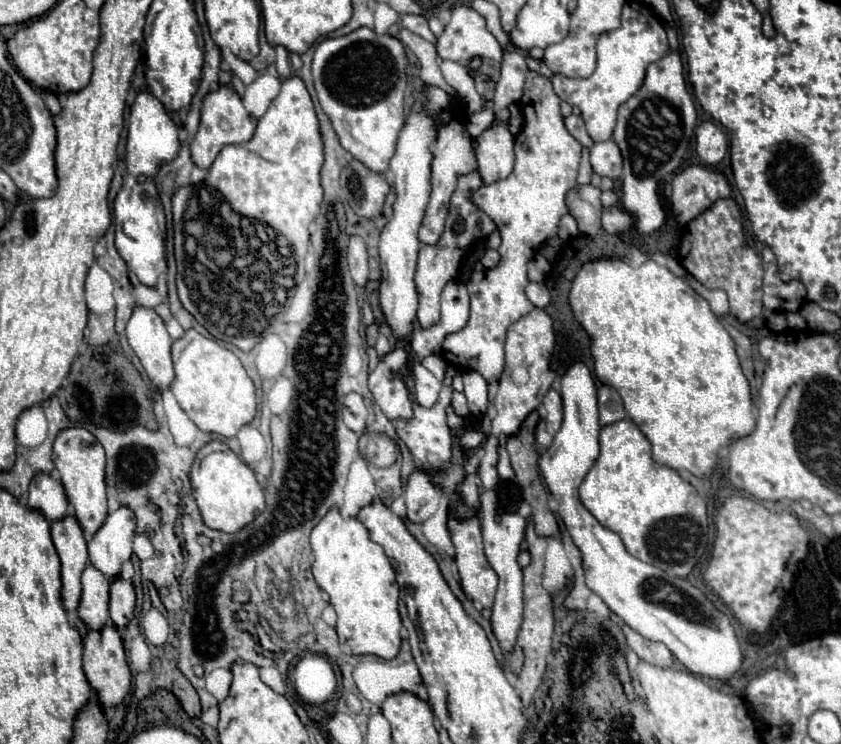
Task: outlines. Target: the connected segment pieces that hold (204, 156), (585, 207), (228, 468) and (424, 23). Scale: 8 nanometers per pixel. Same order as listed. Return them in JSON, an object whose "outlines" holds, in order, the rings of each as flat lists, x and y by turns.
{"outlines":[[[220,86,218,90,212,90,206,98,204,98,204,104,202,104,202,118,200,118,200,128,192,140,192,162,198,166,198,168,204,168,208,170,214,162,214,158,218,156,218,152,228,146,228,144,234,144,234,142,248,142,254,134,254,128,256,128,256,118,250,116,246,112,246,108,242,106,242,100,240,96,234,92,232,86]],[[587,184,576,186,568,191,566,204,570,215,576,218,578,228,586,236,596,236,600,228,600,190,593,185]],[[232,450,212,452,204,456,198,464,198,470,192,472,192,488,204,524,212,530,230,534,238,532,256,518,256,512,260,514,260,510,266,508,264,490,256,482,254,472]],[[404,14,402,16,402,22,400,22,404,28,408,28,410,32,422,36,424,40,428,42,436,42,436,36,430,32,428,28,428,20,424,16,416,16,416,14]]]}

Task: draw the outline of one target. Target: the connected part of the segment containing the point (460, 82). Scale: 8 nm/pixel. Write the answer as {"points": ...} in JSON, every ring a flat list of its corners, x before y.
{"points":[[450,60,442,62,440,68,442,68,444,80,458,92,458,96,466,104,464,106,466,112,468,114,478,112,482,108,482,96,478,96,478,92,474,88,474,80,472,80,468,68,462,66,462,64,458,64,458,62,450,62]]}

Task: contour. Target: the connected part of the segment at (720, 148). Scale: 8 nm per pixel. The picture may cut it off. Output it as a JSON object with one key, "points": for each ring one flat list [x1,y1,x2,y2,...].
{"points":[[702,122,696,128,696,152,704,164,718,164,728,152,728,140,720,126]]}

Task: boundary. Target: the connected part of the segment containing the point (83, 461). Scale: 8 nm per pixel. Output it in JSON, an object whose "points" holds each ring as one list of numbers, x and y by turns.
{"points":[[64,428,58,432,56,440,54,440,54,466,60,472,60,480,64,484,66,496,70,506,74,506,74,514,80,522,80,526,94,534,106,514,108,514,108,506,106,506,106,482,104,482,104,466,106,466,106,456,104,456,104,448,98,442,98,438,88,432,86,428]]}

